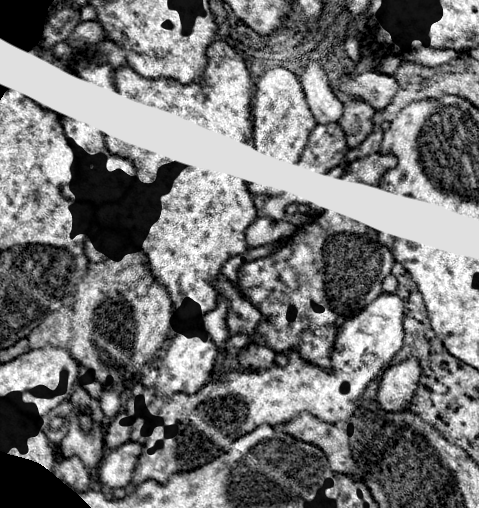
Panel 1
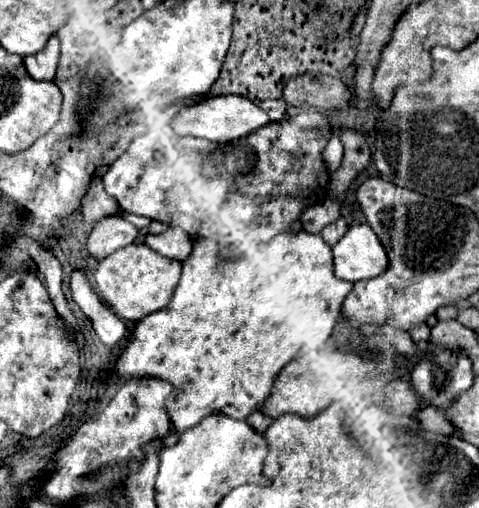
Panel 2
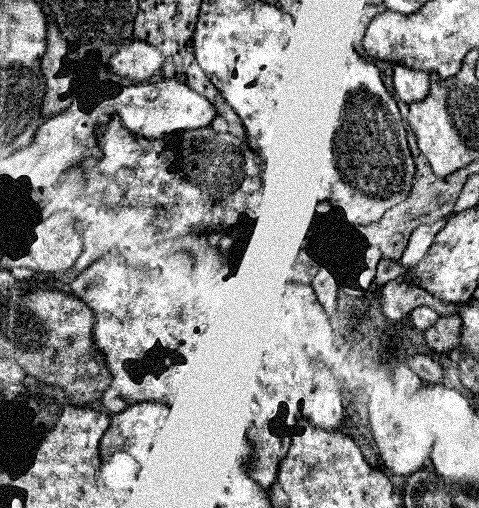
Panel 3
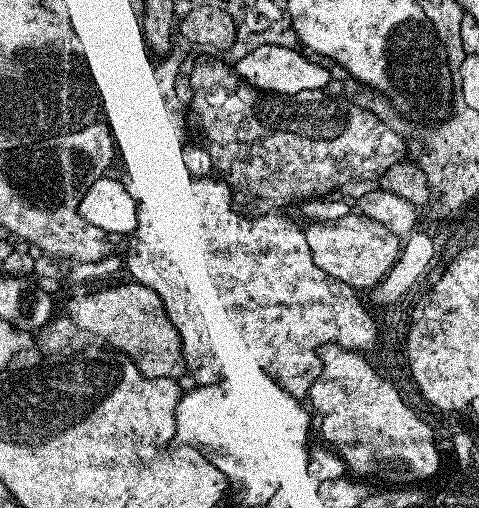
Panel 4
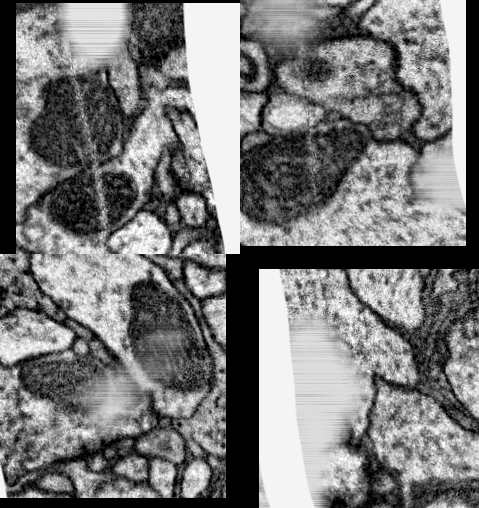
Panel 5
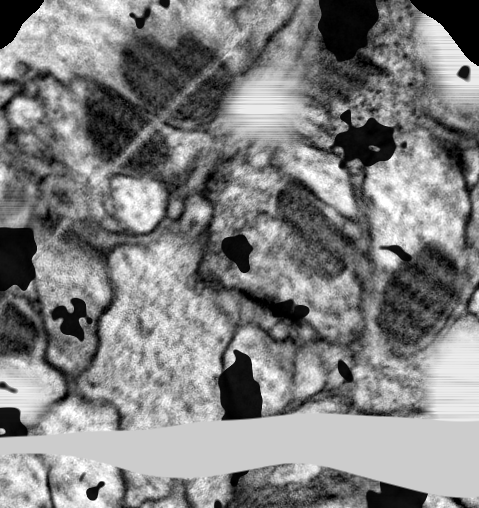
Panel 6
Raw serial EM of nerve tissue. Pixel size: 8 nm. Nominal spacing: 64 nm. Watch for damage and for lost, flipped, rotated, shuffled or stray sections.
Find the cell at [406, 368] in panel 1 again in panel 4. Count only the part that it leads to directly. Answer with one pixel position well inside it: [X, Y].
[216, 27]

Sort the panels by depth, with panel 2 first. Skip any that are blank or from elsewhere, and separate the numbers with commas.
2, 4, 6, 5, 3, 1

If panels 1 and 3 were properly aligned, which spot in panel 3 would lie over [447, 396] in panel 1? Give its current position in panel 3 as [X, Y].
[168, 16]

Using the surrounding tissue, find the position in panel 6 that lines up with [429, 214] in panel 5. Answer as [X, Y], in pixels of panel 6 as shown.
[25, 460]

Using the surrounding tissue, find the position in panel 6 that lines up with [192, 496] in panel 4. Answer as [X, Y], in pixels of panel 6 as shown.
[13, 501]

